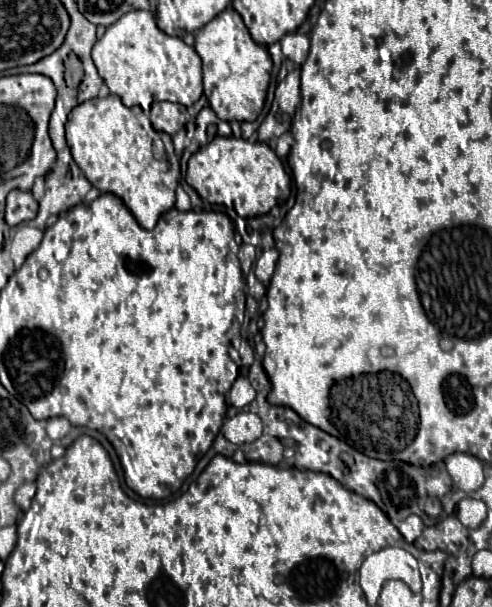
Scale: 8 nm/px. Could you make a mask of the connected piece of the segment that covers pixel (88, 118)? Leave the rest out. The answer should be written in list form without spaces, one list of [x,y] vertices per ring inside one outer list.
[[[116,95],[80,103],[68,115],[66,141],[86,179],[98,191],[120,197],[144,229],[154,227],[158,217],[174,207],[180,161],[171,136],[152,129],[140,107],[126,107]]]

